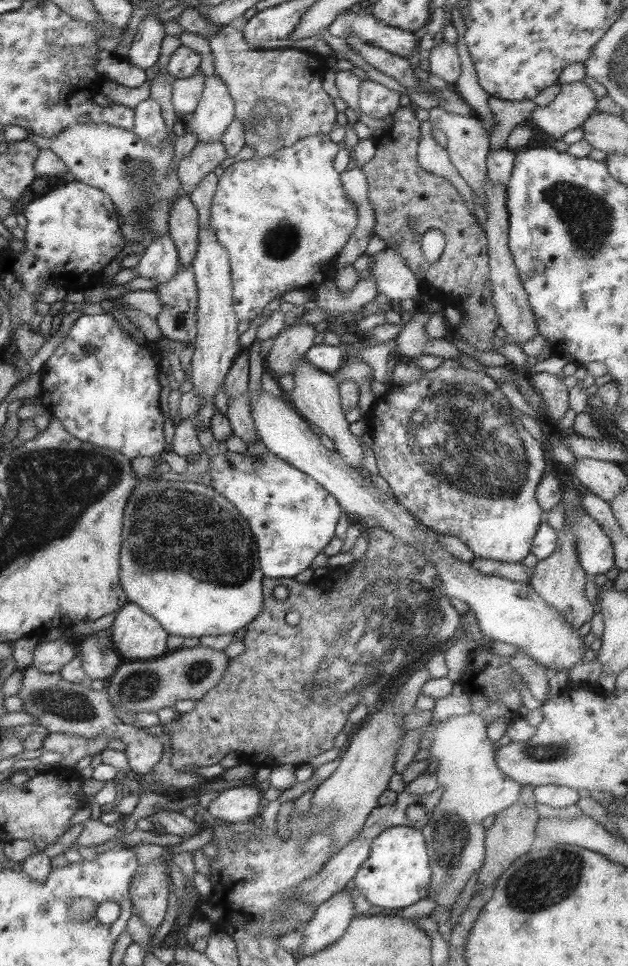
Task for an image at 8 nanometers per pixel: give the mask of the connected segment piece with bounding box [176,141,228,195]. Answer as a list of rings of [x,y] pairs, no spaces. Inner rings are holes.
[[[220,141],[196,143],[188,156],[177,163],[176,175],[181,191],[190,194],[203,176],[227,163],[227,154]]]

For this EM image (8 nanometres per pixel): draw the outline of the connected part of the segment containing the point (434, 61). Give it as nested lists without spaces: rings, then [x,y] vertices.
[[[441,42],[430,48],[429,73],[438,76],[445,83],[453,84],[459,76],[461,66],[457,50],[451,43]]]

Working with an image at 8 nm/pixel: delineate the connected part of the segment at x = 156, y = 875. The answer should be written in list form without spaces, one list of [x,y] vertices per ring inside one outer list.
[[[153,860],[150,864],[141,864],[135,868],[129,882],[128,891],[132,906],[132,915],[137,916],[149,933],[154,934],[163,921],[168,902],[166,880],[168,862],[159,864]]]

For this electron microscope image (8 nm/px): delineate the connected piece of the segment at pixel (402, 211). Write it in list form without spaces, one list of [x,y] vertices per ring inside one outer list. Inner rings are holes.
[[[409,103],[397,109],[391,118],[393,123],[381,135],[375,138],[376,152],[373,158],[360,169],[365,175],[368,191],[368,202],[374,213],[374,227],[372,232],[386,243],[386,248],[393,248],[403,262],[407,264],[417,277],[421,293],[427,296],[433,304],[443,307],[455,307],[461,315],[461,322],[457,325],[457,334],[463,341],[471,346],[475,352],[490,351],[494,349],[492,339],[495,338],[494,330],[498,328],[498,319],[491,303],[491,281],[489,281],[487,238],[475,215],[471,215],[465,201],[461,199],[455,187],[444,178],[427,172],[417,164],[416,150],[419,142],[420,122],[415,118],[416,105]],[[407,218],[413,220],[413,227],[409,227]],[[437,229],[445,237],[442,254],[429,264],[421,252],[421,237],[427,230]]]

